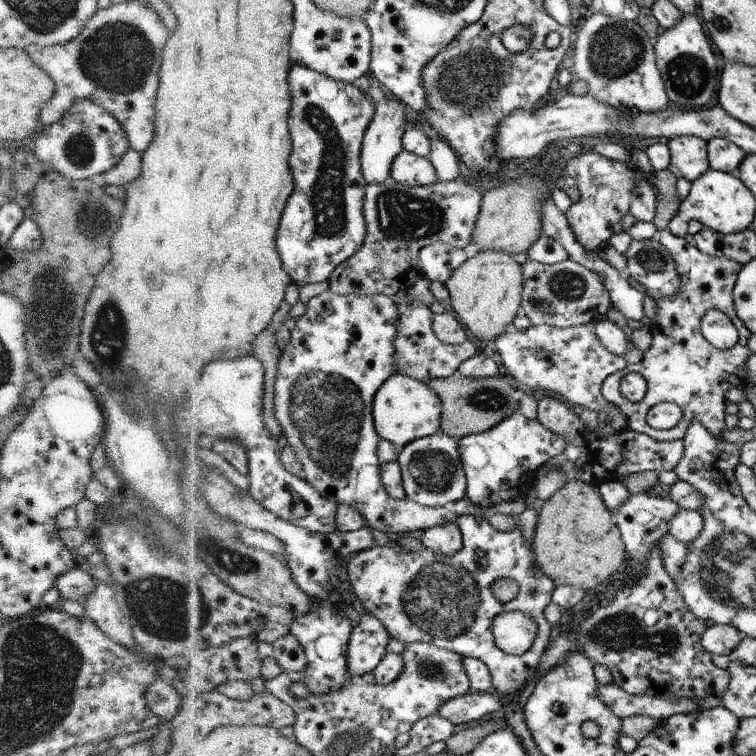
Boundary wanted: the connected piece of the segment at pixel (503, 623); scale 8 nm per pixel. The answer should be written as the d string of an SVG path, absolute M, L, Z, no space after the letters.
M500 612L492 623L495 640L505 653L520 656L535 642L538 626L523 612Z

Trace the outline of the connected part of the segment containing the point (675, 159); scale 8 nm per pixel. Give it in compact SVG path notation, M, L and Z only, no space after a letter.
M682 135L676 139L669 139L668 146L671 154L668 169L677 179L686 178L686 180L694 182L710 170L707 141L704 139L692 135Z

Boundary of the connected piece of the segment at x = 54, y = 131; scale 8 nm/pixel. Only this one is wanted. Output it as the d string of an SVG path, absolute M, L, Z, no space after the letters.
M88 99L72 103L60 120L40 132L31 149L58 174L85 183L89 179L98 179L104 172L114 168L129 149L129 140L126 131L112 114Z

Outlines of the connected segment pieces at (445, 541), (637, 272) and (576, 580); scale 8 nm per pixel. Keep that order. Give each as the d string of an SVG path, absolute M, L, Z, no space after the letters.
M444 524L425 530L422 535L423 544L434 550L436 554L454 556L463 547L463 533L458 524Z
M657 238L632 240L626 250L626 273L646 288L652 300L672 298L680 290L675 257Z
M572 478L570 481L567 481L560 489L558 489L553 496L548 500L542 503L538 512L538 522L536 523L534 532L533 532L533 551L535 554L535 559L541 571L554 582L555 586L558 585L572 585L582 590L592 590L596 588L598 584L604 584L610 576L614 576L620 566L626 563L627 548L624 544L622 533L619 531L618 525L614 521L614 514L608 510L607 504L603 501L603 497L600 496L600 493L597 489L592 488L584 484L584 481Z

